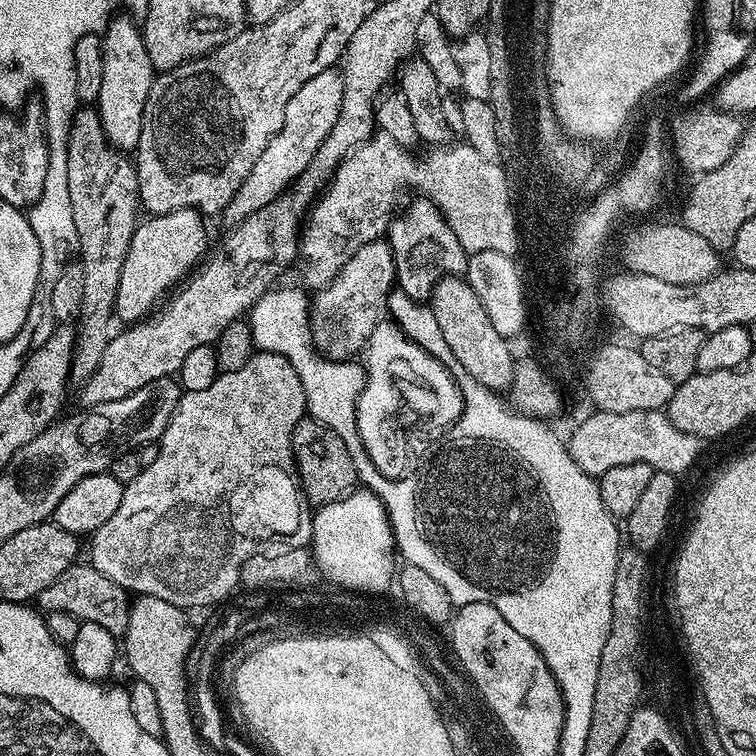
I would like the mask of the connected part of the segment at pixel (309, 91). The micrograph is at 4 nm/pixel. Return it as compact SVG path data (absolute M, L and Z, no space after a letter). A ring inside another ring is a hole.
M327 68L322 70L322 74L314 74L314 78L310 78L294 98L290 98L282 130L270 138L270 146L262 150L262 158L254 162L254 170L246 174L242 186L238 186L234 198L224 208L222 216L229 220L229 225L240 224L267 204L276 203L296 183L296 179L310 166L314 154L318 154L318 146L326 142L326 134L334 130L334 122L338 122L338 110L342 106L343 89L343 75L336 68Z

